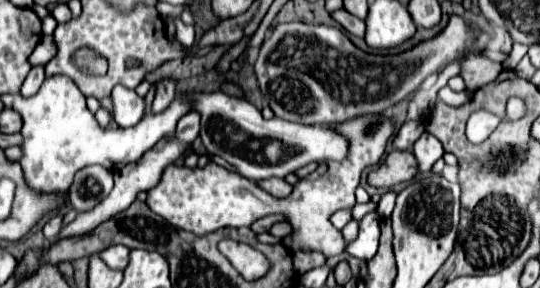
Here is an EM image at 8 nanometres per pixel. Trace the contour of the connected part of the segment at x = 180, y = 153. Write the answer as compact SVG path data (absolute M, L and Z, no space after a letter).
M190 111L186 113L180 121L178 121L178 127L174 131L174 135L170 135L170 139L162 139L162 143L158 143L158 147L152 147L150 151L146 151L146 155L142 155L142 159L138 159L138 163L128 163L126 167L114 171L114 189L112 193L102 201L98 203L98 207L94 207L92 211L84 211L84 213L78 213L78 217L62 227L60 231L60 237L72 237L72 235L82 235L94 227L98 227L100 223L104 223L106 219L114 217L116 213L124 211L126 207L130 207L136 199L136 195L140 191L150 191L152 187L156 187L160 183L160 177L164 173L164 169L172 163L176 163L178 159L182 159L186 155L186 147L190 147L200 135L200 115L198 111Z

